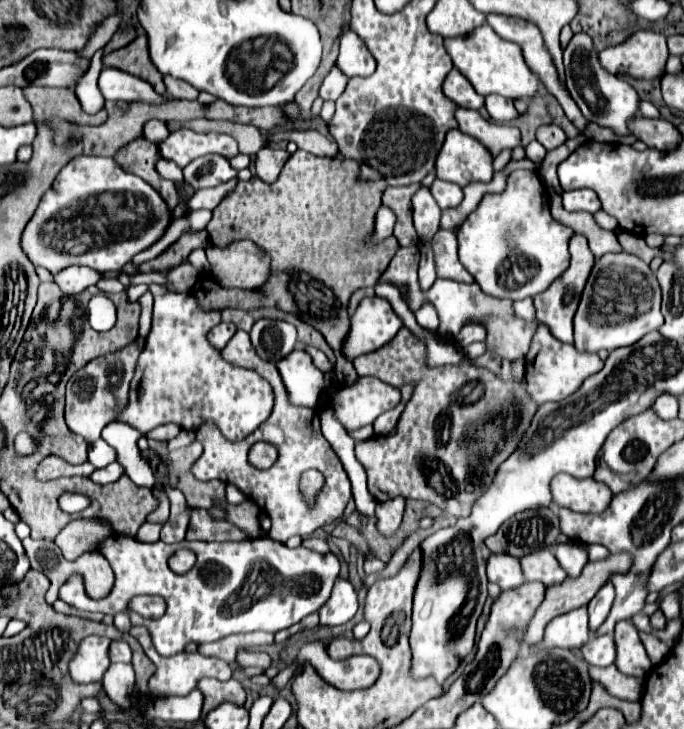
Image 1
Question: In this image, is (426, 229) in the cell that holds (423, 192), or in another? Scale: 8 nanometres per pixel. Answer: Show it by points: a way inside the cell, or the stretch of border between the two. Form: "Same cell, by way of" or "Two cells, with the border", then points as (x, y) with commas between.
Same cell, by way of (432, 210)

